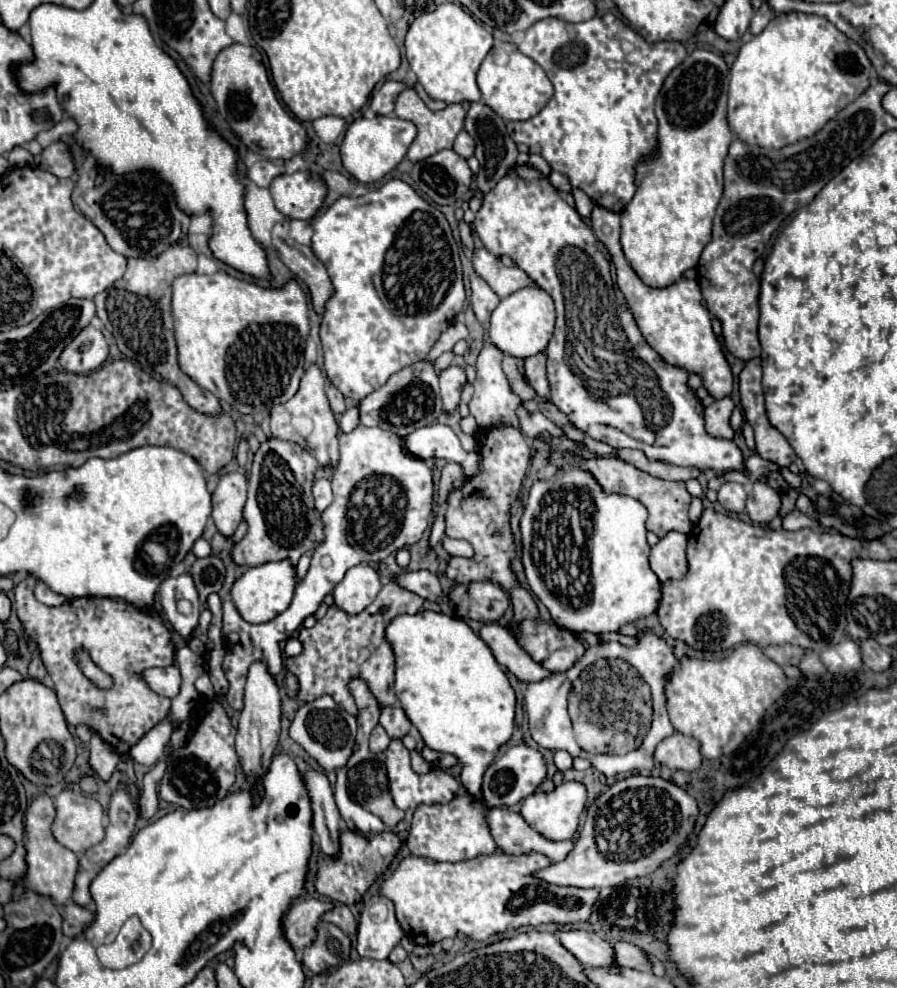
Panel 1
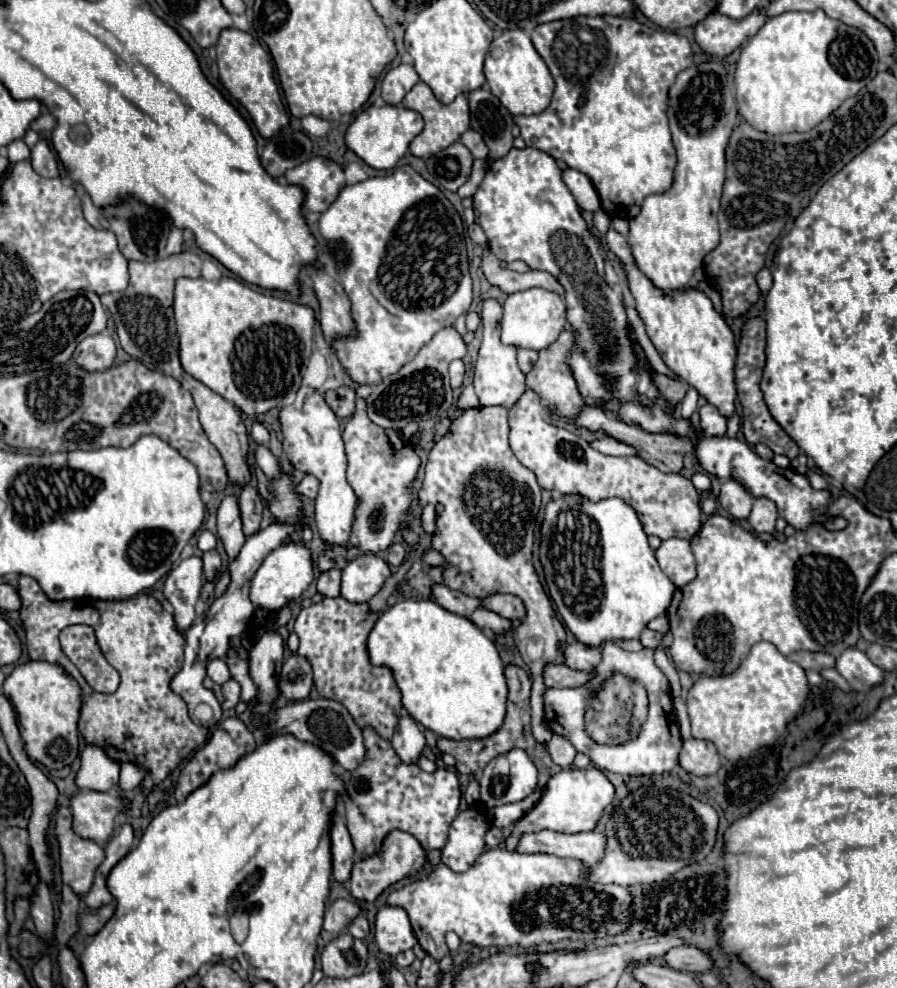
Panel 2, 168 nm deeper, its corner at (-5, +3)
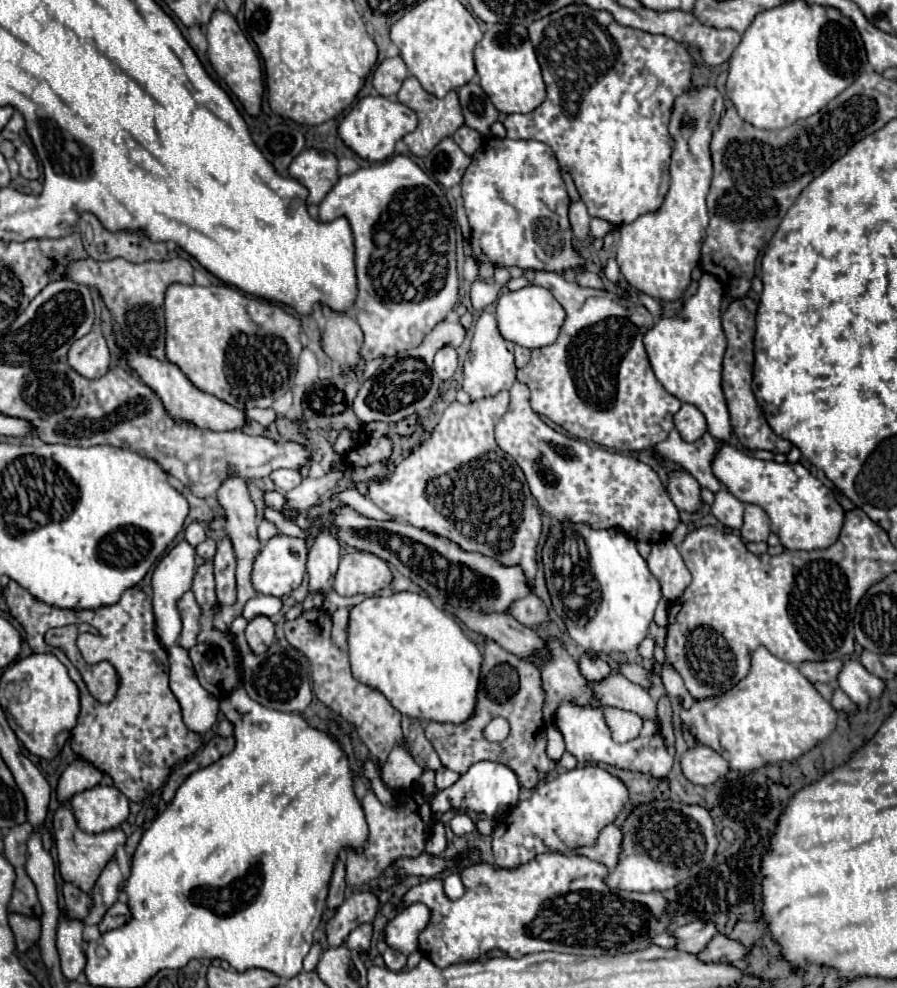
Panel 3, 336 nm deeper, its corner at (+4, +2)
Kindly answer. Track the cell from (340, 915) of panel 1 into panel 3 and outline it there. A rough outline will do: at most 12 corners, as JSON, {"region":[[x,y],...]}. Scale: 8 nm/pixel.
{"region":[[359,925],[349,933],[345,945],[359,953],[369,949],[373,927]]}

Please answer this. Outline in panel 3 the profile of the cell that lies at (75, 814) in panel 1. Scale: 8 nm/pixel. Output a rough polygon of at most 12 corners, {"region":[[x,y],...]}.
{"region":[[97,785],[71,799],[85,833],[119,827],[129,799]]}

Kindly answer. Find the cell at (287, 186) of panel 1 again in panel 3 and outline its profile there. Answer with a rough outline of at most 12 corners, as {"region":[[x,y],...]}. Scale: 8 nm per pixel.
{"region":[[305,149],[289,165],[289,177],[307,187],[319,205],[339,181],[329,151]]}

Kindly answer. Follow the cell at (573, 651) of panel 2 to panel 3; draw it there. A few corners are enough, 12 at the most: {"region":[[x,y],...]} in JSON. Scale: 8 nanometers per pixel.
{"region":[[583,653],[579,671],[587,681],[599,681],[611,673],[601,657]]}

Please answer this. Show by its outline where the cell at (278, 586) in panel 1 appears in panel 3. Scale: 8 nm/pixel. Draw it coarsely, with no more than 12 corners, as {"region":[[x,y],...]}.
{"region":[[279,535],[255,557],[257,593],[285,597],[305,577],[307,543]]}

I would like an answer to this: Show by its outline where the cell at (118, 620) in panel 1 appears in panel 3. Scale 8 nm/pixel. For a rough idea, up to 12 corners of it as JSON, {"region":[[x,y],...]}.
{"region":[[9,581],[33,653],[51,627],[98,629],[121,685],[79,687],[77,757],[143,801],[201,747],[169,689],[149,595],[75,611]]}

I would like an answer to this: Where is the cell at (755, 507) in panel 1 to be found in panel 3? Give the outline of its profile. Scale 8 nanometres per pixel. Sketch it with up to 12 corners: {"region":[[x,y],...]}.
{"region":[[745,505],[741,537],[767,541],[771,523],[759,505]]}

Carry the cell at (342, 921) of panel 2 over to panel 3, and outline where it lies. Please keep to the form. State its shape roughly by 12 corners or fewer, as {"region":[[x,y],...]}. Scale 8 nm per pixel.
{"region":[[373,893],[349,895],[327,921],[331,947],[377,915]]}

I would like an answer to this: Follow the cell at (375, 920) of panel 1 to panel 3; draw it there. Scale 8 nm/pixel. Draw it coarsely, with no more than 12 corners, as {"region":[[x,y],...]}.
{"region":[[421,903],[397,913],[385,927],[389,947],[409,955],[429,921]]}

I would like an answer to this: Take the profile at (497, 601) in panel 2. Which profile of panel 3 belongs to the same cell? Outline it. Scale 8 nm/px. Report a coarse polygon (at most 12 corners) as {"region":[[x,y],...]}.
{"region":[[535,593],[513,601],[507,613],[527,627],[547,621]]}

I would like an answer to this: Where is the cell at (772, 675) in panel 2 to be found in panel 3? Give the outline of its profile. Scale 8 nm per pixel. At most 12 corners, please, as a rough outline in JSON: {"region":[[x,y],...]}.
{"region":[[765,647],[681,711],[731,769],[793,761],[837,713]]}

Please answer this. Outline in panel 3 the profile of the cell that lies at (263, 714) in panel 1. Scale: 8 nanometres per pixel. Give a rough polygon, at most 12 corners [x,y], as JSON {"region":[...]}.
{"region":[[267,617],[249,621],[245,637],[253,653],[265,653],[275,639]]}

